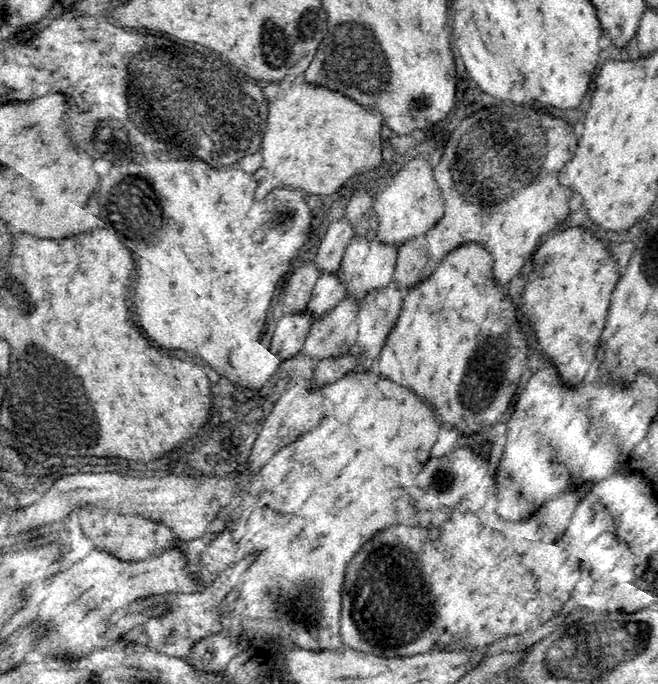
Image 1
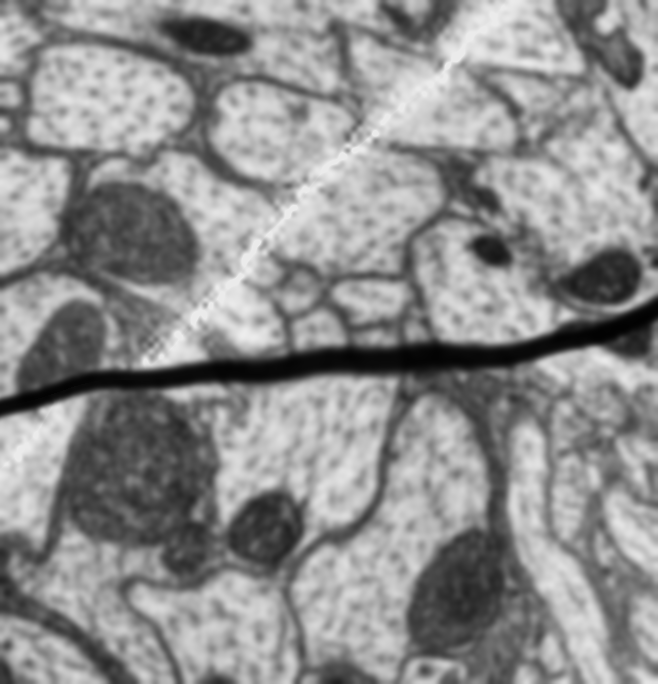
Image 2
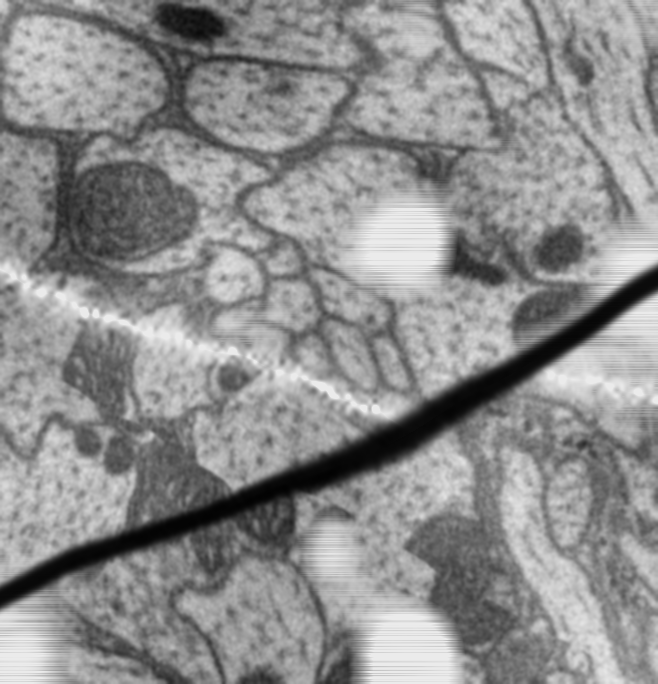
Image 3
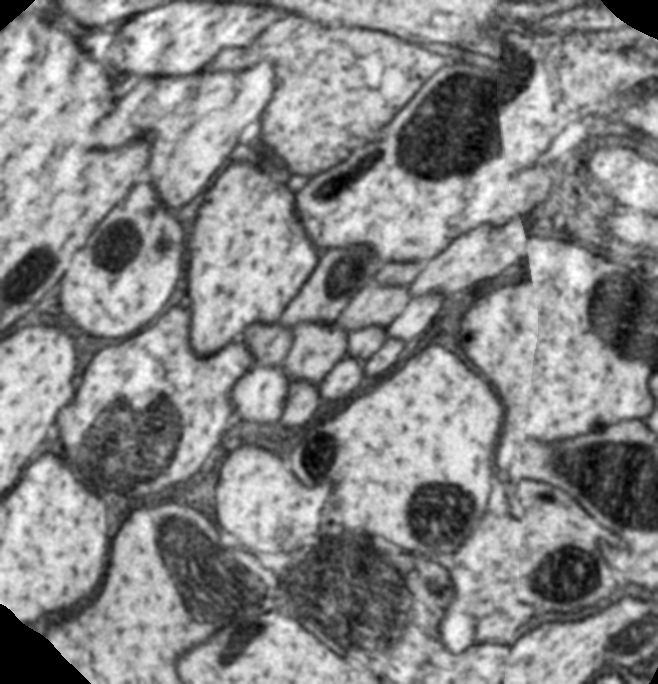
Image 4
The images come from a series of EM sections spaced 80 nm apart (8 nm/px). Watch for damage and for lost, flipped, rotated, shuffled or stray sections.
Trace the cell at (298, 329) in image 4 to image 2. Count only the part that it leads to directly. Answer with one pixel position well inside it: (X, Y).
(319, 341)

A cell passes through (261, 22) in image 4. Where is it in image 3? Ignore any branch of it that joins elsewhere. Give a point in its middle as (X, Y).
(493, 19)

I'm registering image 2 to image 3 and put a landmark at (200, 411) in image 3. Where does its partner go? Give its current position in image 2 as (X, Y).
(223, 400)

